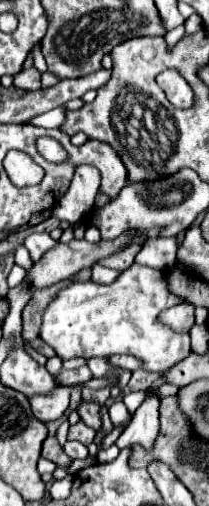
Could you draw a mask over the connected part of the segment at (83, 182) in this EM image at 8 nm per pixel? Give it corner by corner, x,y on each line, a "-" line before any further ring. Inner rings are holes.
80,165
74,171
74,179
68,195
54,205
52,215
60,221
78,223
86,213
94,209
94,197
100,185
100,173
90,165

